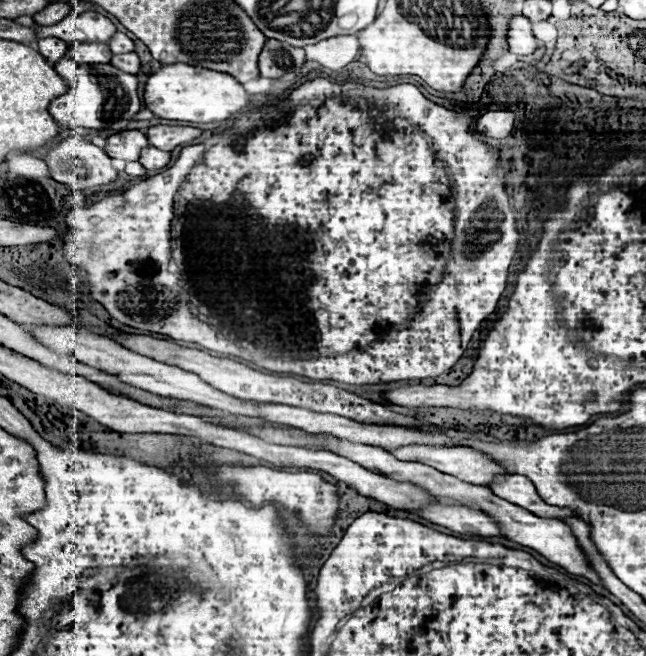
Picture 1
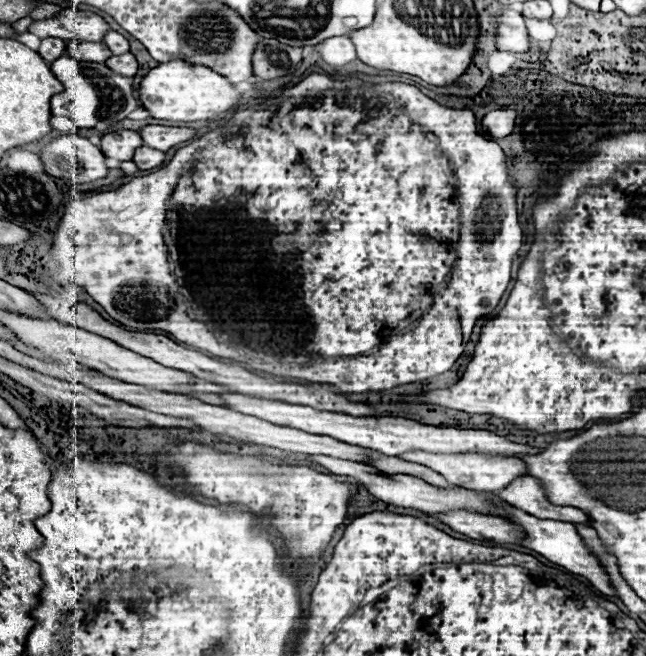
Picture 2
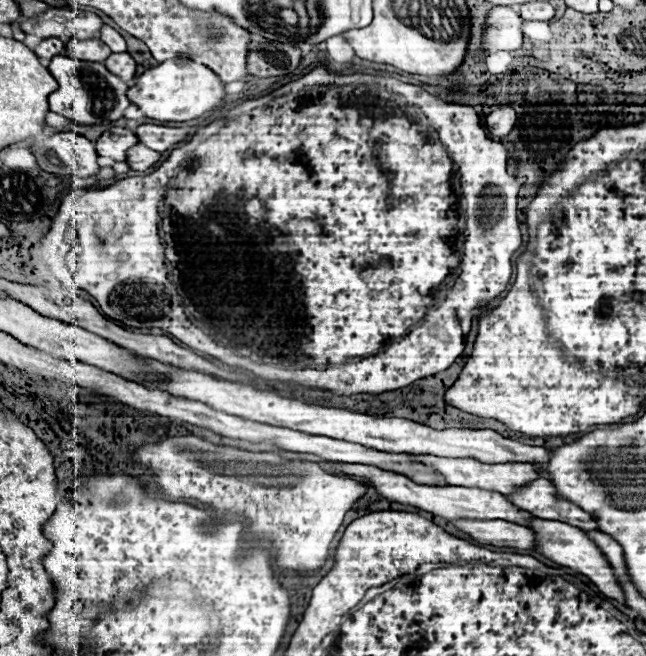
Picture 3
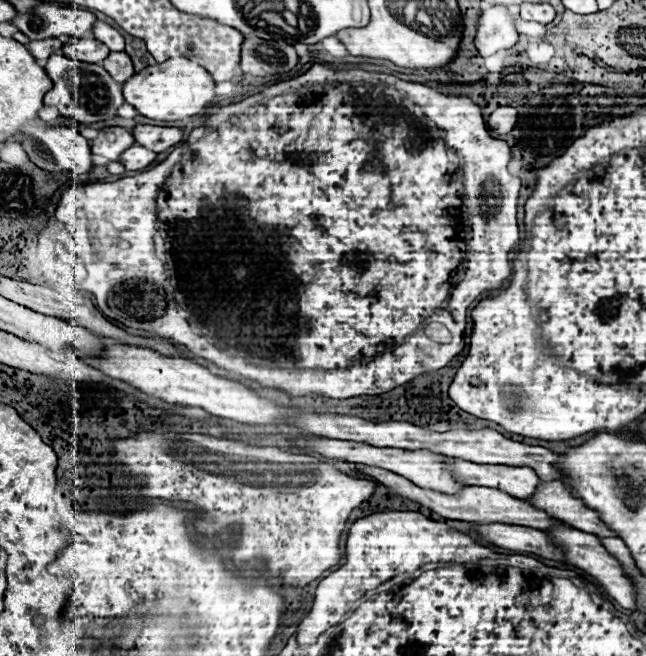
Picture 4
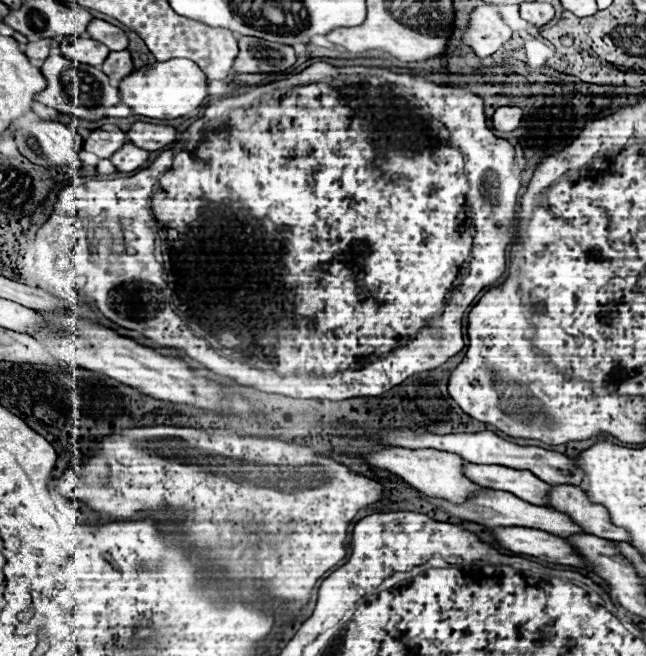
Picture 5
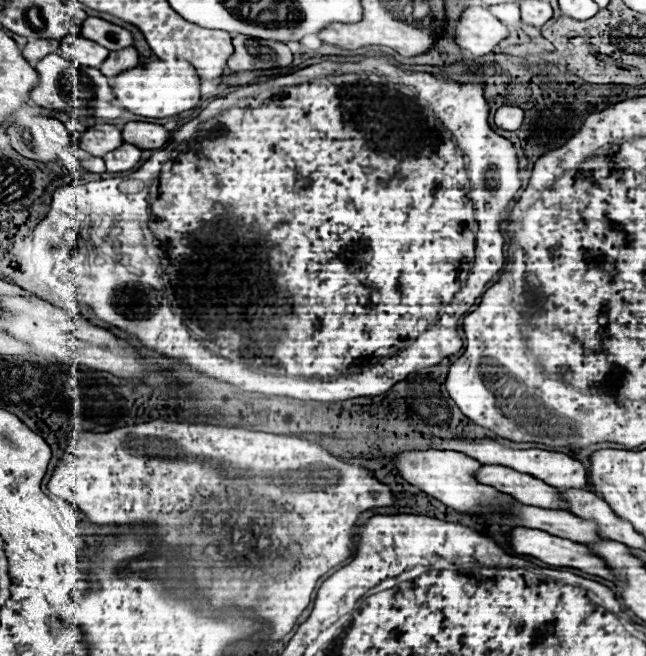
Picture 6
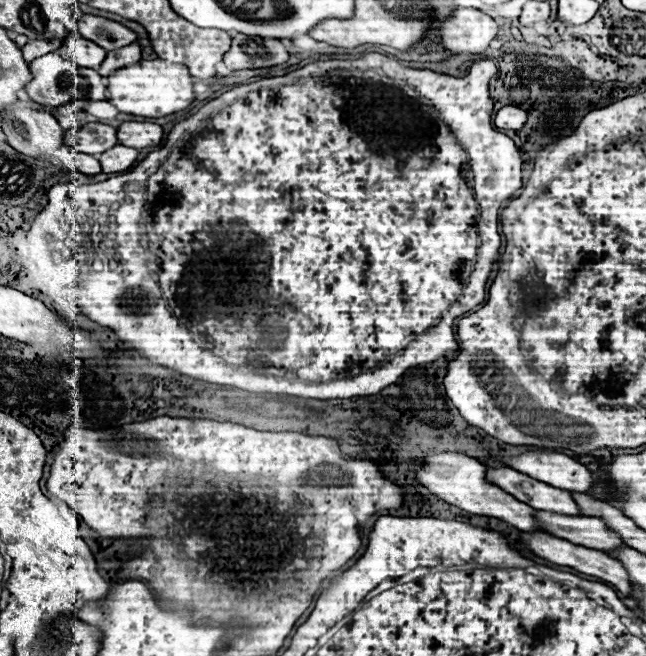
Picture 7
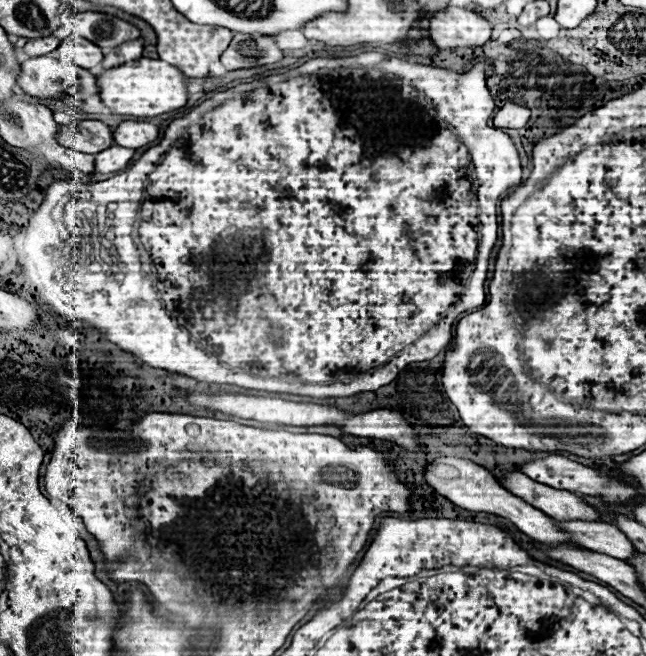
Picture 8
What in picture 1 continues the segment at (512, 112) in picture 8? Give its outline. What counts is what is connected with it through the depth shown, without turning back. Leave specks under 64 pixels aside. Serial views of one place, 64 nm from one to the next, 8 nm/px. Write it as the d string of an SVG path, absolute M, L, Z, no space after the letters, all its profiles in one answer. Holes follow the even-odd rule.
M506 110L486 112L476 120L476 132L490 138L506 138L512 132L514 114Z

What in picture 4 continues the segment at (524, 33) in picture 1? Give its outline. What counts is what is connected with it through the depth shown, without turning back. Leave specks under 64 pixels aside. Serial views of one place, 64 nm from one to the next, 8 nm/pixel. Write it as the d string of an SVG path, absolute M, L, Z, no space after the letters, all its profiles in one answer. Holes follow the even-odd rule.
M506 6L486 8L478 20L476 48L482 56L490 56L498 50L514 48L518 42L518 30L514 18L510 16Z

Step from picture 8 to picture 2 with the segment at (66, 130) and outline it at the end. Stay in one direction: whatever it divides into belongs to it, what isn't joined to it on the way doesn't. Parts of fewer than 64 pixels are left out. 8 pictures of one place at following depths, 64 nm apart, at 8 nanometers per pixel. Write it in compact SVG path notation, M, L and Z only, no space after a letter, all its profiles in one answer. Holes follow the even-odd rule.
M118 130L112 134L102 136L102 144L100 150L108 156L108 158L116 158L116 160L132 160L134 158L134 150L140 148L142 136L140 132L134 130Z

